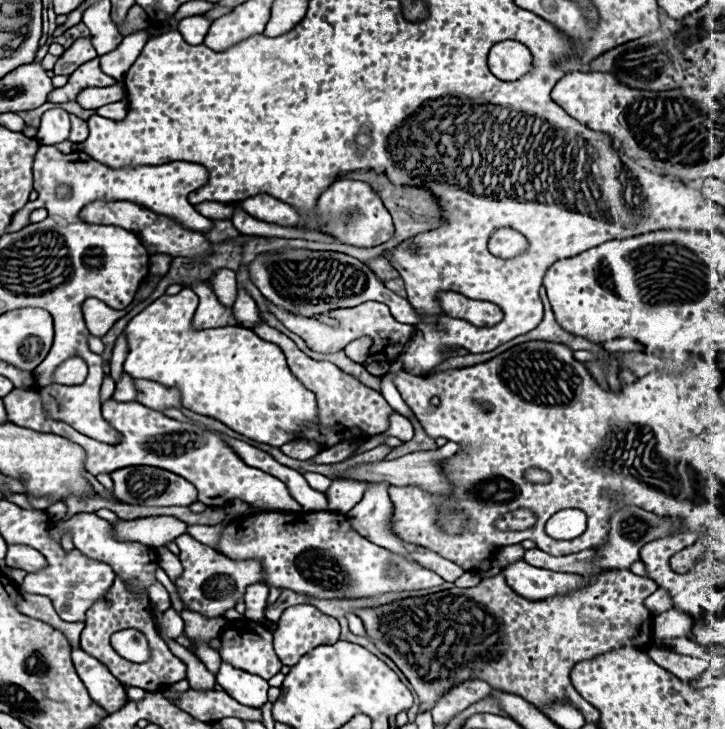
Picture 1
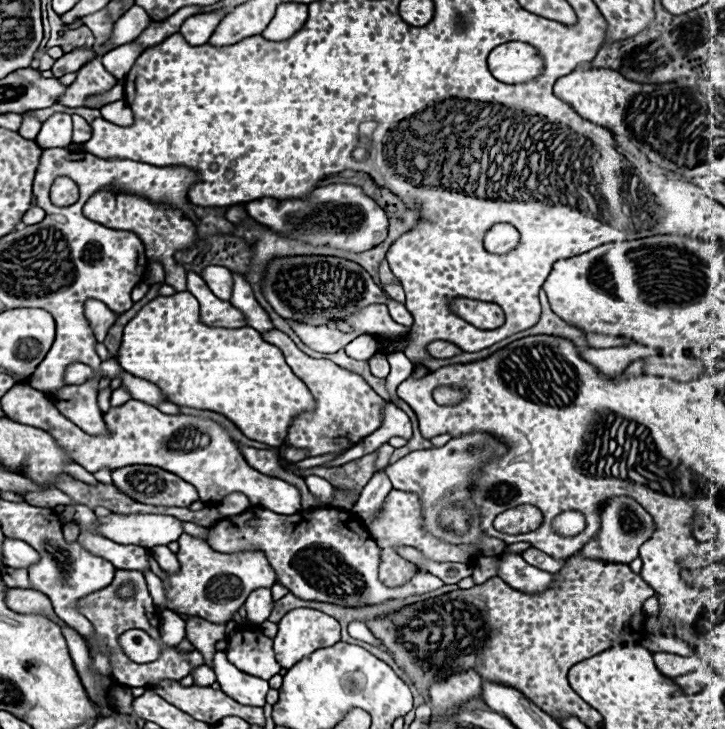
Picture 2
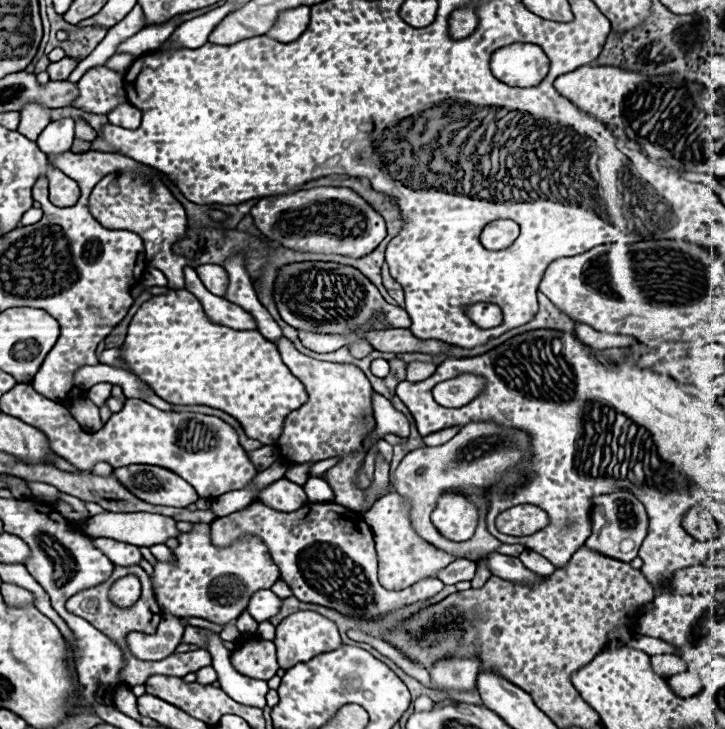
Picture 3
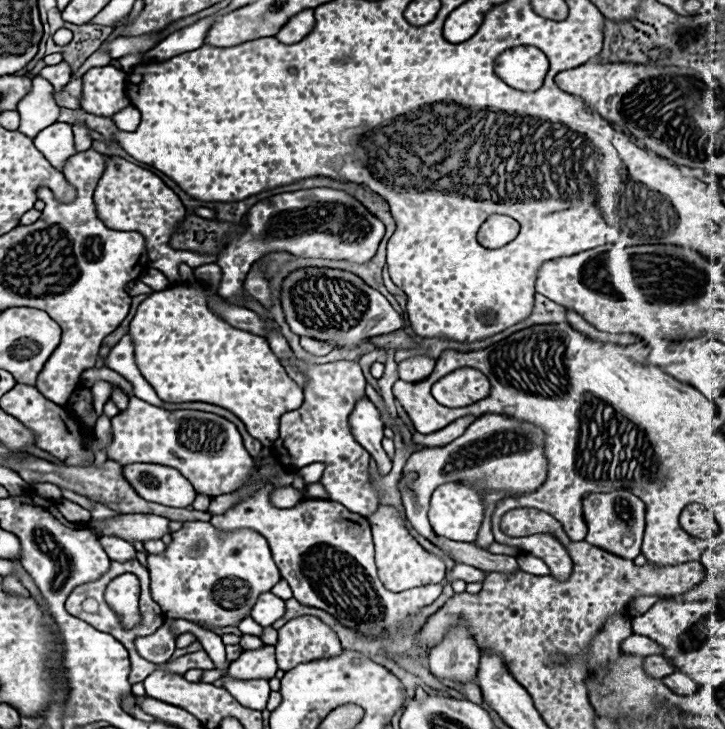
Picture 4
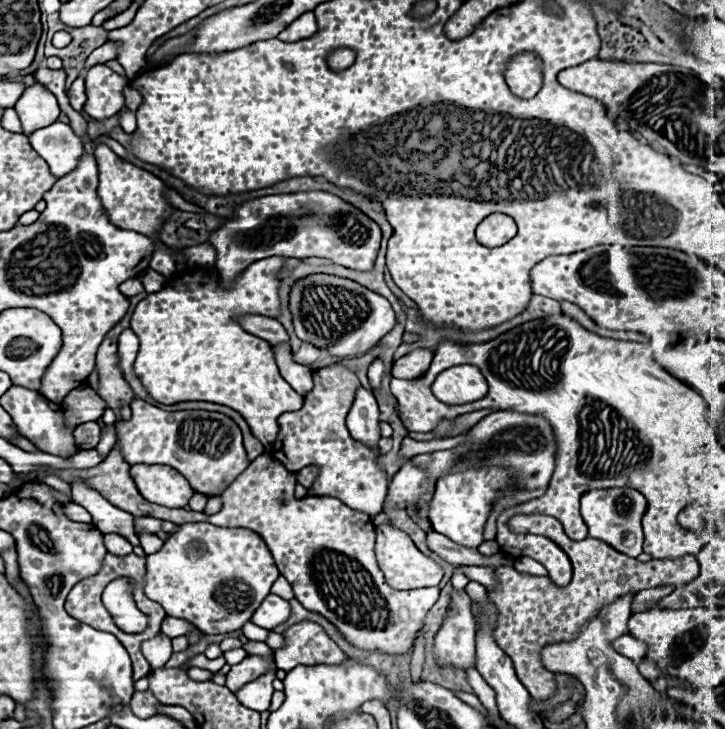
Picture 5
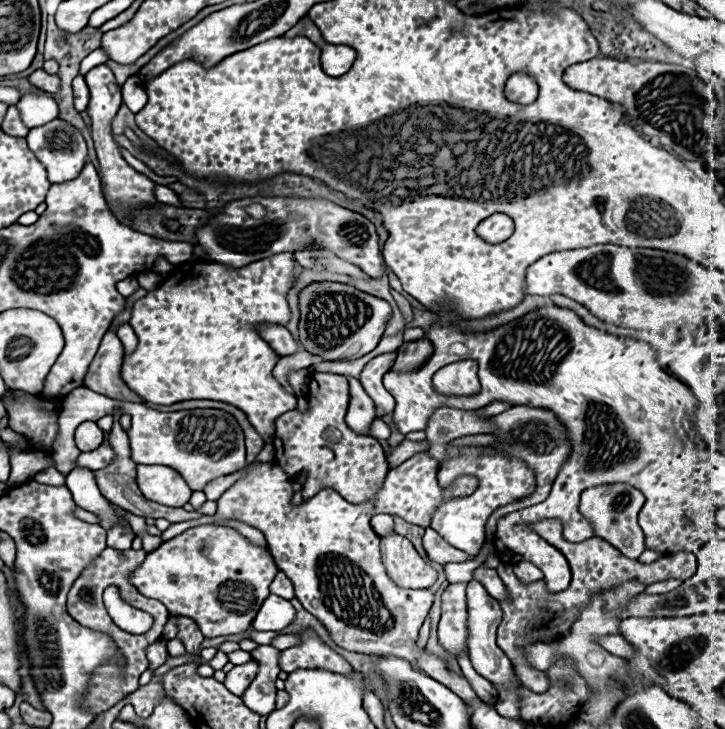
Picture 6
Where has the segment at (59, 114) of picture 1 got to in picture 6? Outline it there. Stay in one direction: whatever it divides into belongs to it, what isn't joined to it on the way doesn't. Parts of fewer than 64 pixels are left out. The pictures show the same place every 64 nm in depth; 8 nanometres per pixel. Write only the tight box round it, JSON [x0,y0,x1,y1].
[26,118,88,184]

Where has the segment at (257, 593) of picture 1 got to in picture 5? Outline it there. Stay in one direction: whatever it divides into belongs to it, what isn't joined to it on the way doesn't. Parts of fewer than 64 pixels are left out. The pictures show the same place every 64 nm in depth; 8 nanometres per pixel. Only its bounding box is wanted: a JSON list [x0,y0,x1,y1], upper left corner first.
[252,594,292,630]

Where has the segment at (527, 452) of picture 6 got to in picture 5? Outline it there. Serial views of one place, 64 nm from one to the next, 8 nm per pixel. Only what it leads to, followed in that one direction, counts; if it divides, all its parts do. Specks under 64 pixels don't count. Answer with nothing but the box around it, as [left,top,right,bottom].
[414,410,556,541]

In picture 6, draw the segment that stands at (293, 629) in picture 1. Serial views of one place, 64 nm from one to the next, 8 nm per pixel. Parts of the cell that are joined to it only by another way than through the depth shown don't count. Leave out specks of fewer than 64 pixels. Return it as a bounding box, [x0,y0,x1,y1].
[280,630,352,676]

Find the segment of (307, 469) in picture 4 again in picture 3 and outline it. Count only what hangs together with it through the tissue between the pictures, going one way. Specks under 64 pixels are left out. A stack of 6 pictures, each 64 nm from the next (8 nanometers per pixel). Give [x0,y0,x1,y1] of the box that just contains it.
[309,458,341,477]

